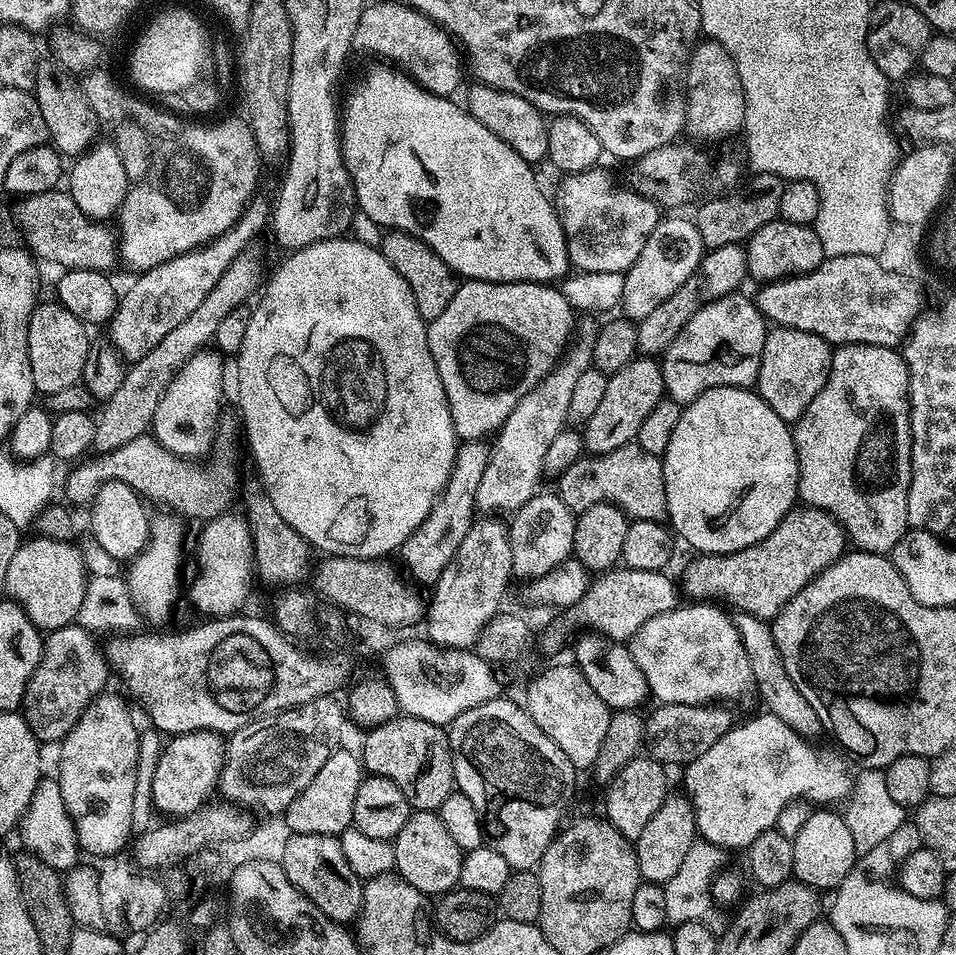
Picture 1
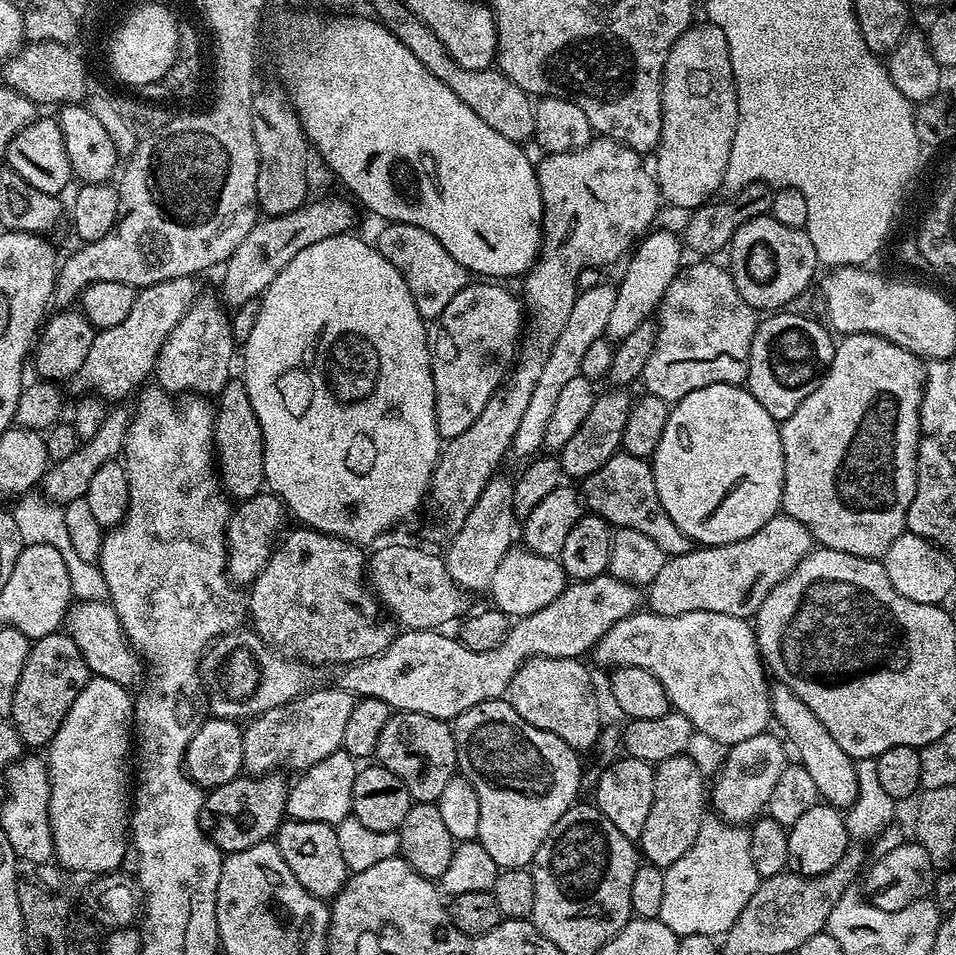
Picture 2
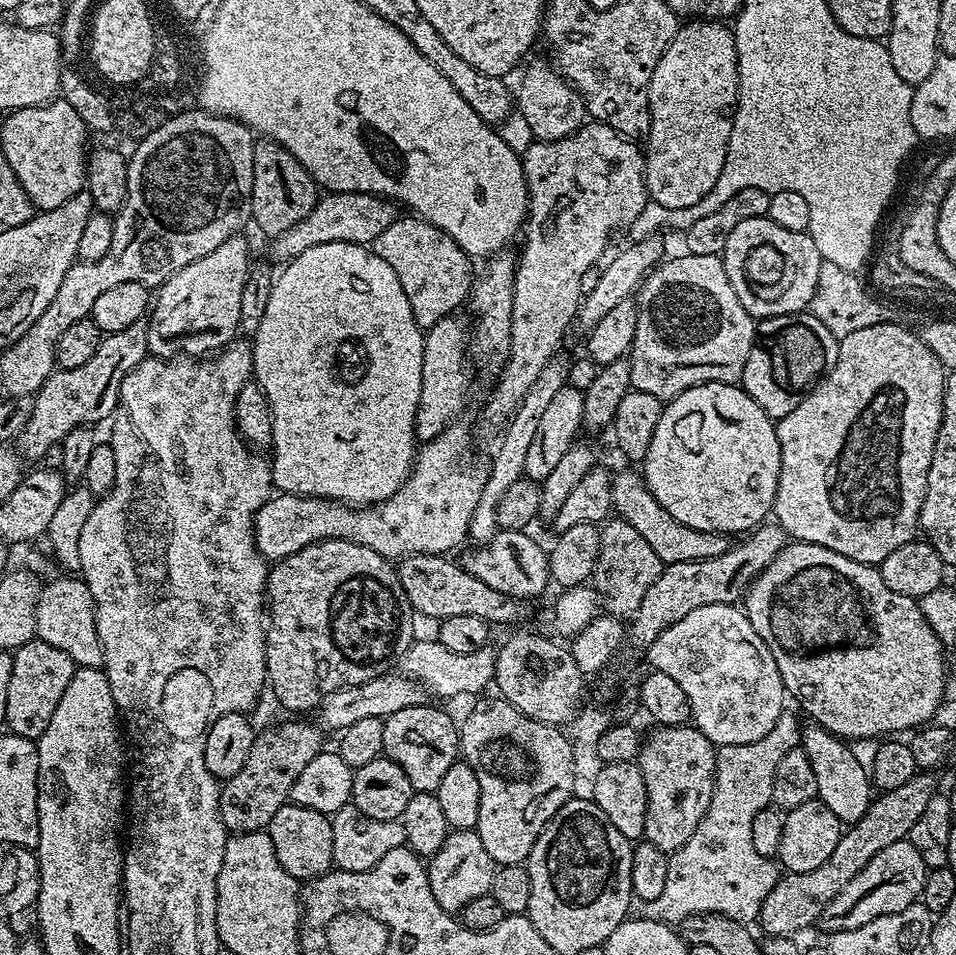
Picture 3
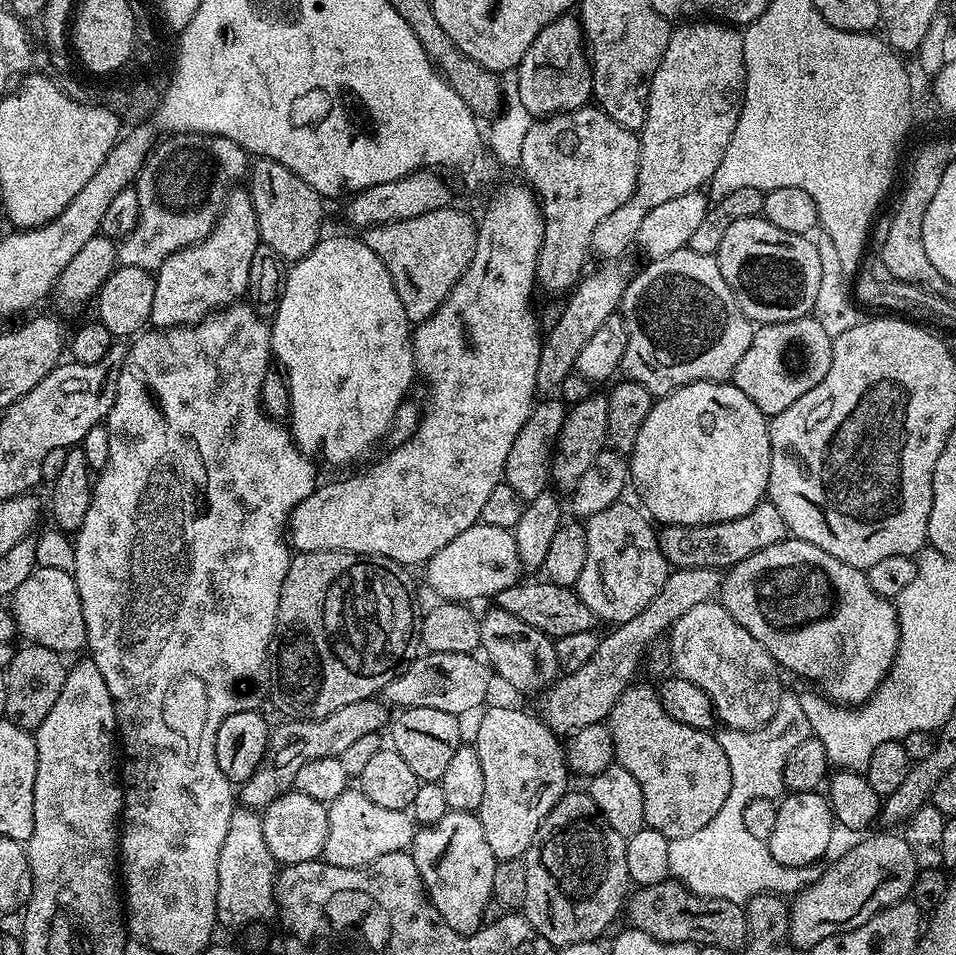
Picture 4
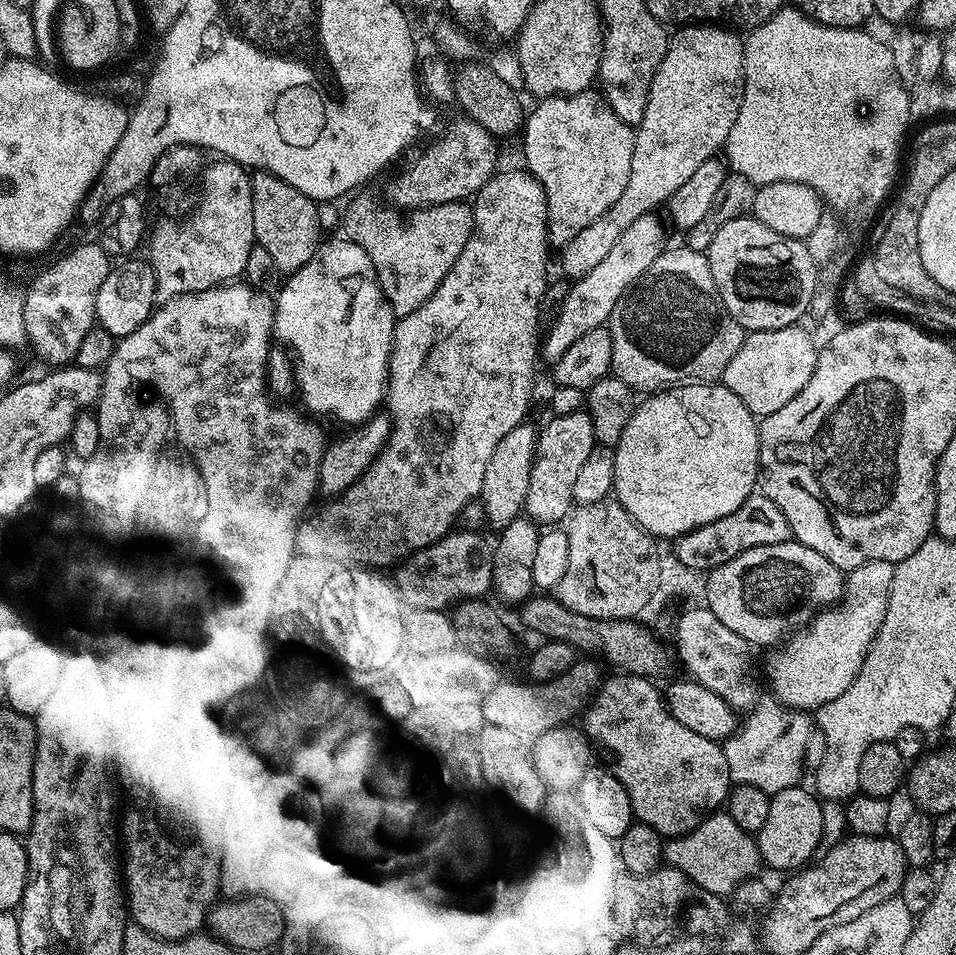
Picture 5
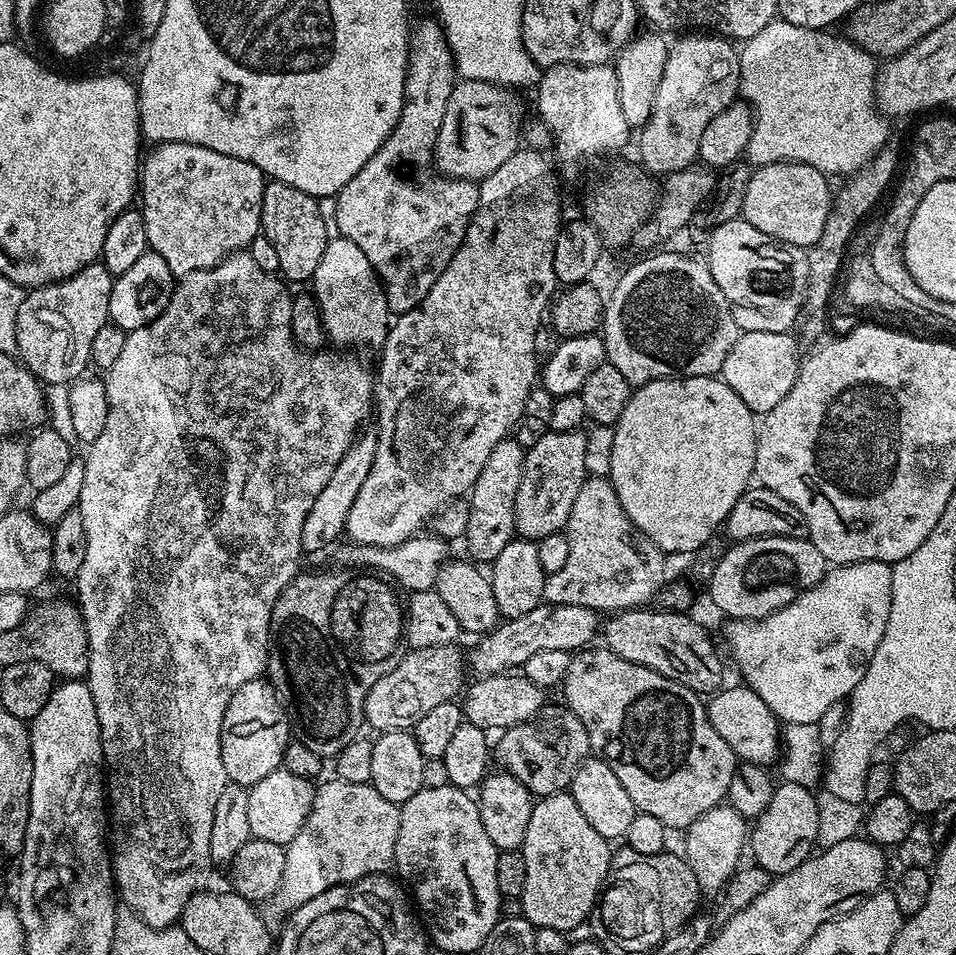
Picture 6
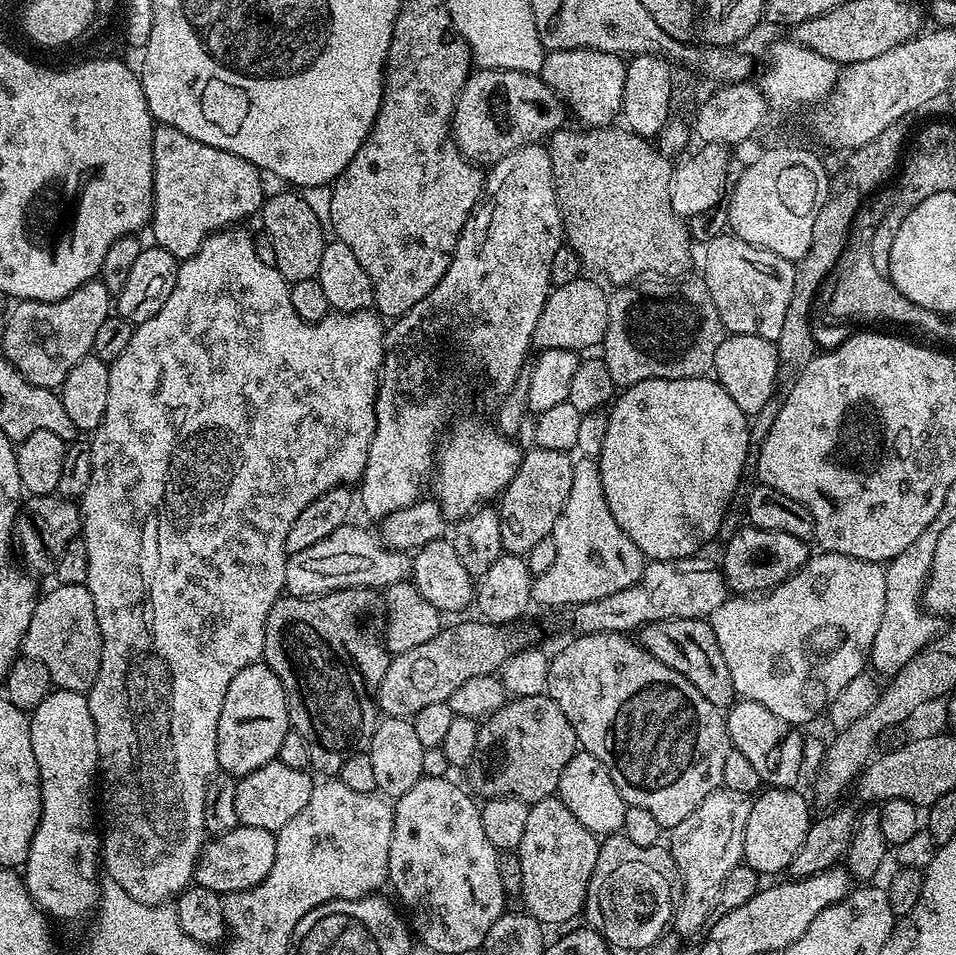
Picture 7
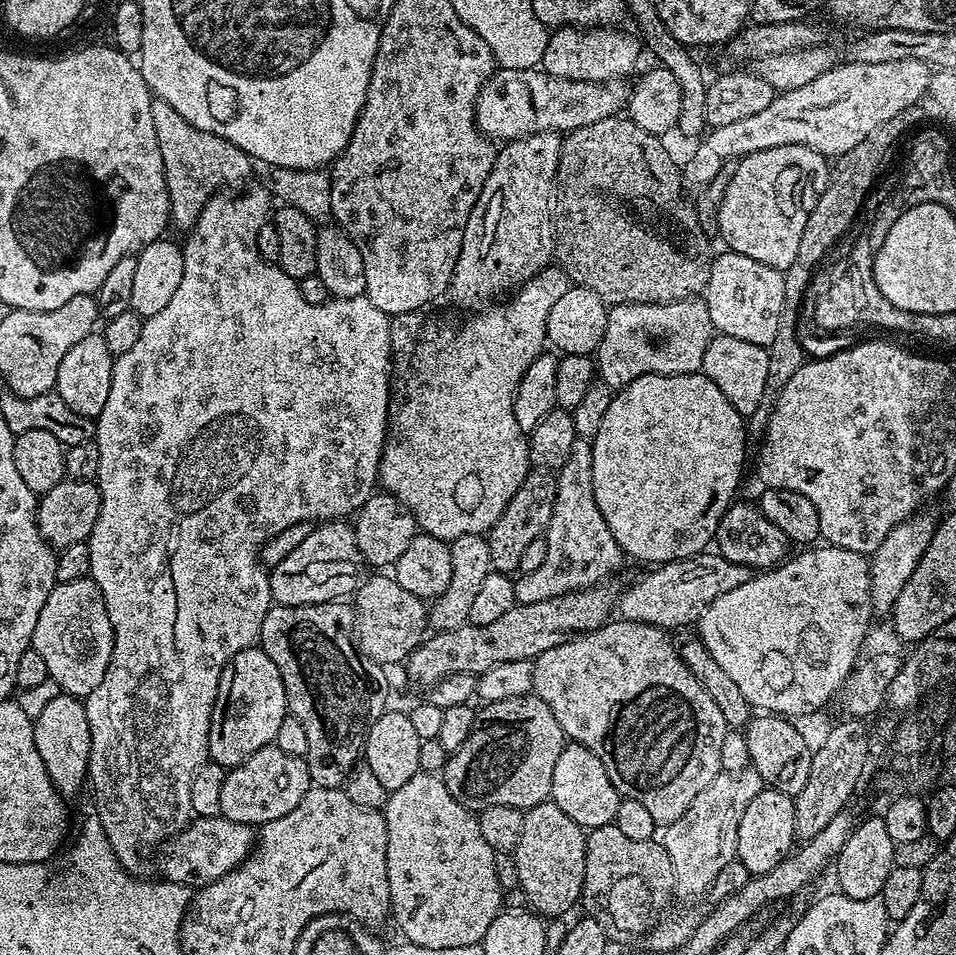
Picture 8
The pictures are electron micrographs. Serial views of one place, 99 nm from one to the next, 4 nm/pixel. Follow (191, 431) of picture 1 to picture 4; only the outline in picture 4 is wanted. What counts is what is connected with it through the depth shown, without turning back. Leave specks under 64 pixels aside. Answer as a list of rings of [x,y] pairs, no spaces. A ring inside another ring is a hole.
[[[237,186],[229,191],[228,201],[207,238],[170,254],[155,273],[151,323],[160,330],[198,324],[205,316],[237,303],[248,291],[250,261],[260,244],[252,194],[247,187]]]

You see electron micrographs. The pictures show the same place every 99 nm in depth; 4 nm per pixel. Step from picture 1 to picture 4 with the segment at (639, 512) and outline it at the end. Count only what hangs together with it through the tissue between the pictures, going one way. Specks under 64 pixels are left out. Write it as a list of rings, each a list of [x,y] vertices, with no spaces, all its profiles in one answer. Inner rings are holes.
[[[761,502],[750,510],[750,514],[742,514],[742,518],[730,518],[717,524],[665,524],[659,529],[658,539],[662,554],[668,559],[673,569],[678,568],[714,568],[727,570],[738,562],[750,558],[750,554],[758,554],[758,550],[766,550],[766,546],[774,546],[778,542],[789,539],[790,533],[786,522],[782,522],[782,514],[767,502]]]

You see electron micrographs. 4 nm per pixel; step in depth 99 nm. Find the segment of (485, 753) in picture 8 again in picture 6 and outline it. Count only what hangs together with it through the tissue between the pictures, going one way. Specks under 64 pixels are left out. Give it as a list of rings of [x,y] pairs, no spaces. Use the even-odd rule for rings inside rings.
[[[566,706],[559,707],[545,707],[539,716],[533,716],[525,724],[503,729],[499,733],[500,741],[494,744],[495,763],[497,760],[503,771],[518,778],[536,798],[565,791],[571,785],[576,767],[590,752],[586,726]]]

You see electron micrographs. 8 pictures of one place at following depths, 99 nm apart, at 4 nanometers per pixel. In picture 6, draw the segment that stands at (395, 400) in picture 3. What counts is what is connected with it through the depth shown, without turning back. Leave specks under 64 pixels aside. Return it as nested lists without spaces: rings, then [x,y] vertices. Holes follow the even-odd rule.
[[[339,236],[337,240],[330,240],[326,246],[326,254],[322,254],[322,262],[318,262],[318,270],[314,270],[310,281],[310,291],[316,297],[316,304],[320,307],[320,313],[324,319],[324,335],[329,341],[336,344],[354,344],[356,346],[370,346],[379,349],[388,336],[390,327],[390,313],[384,285],[380,282],[380,277],[376,275],[374,266],[344,236]]]

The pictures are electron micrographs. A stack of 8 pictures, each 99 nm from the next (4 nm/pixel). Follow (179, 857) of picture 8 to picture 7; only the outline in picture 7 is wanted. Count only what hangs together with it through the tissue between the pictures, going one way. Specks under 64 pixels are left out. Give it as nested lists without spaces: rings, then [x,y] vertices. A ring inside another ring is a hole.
[[[240,824],[221,836],[211,837],[196,863],[195,883],[206,890],[219,894],[250,890],[270,874],[270,866],[274,866],[274,850],[276,849],[276,833],[270,830],[258,830],[258,826]]]

